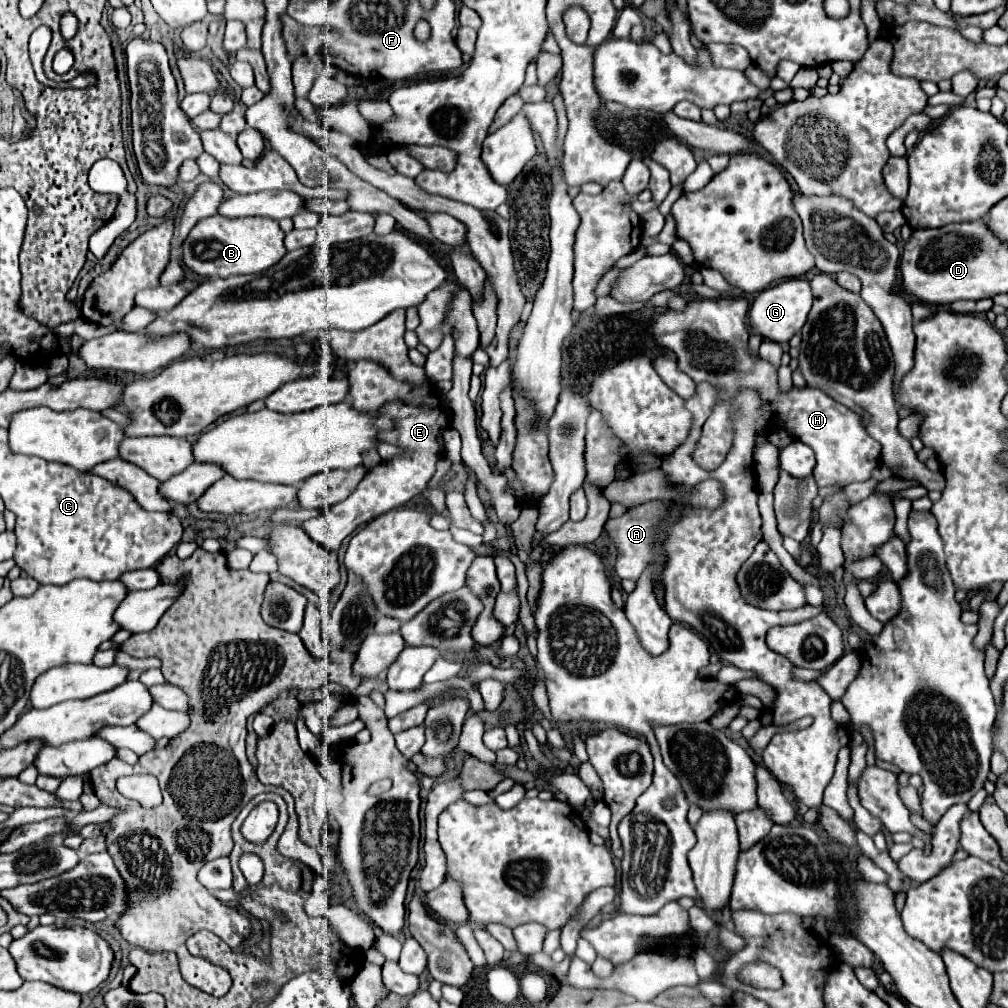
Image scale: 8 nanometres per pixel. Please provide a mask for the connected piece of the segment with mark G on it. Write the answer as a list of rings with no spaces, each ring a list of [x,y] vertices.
[[[803,278],[783,280],[777,286],[763,290],[755,298],[755,302],[751,304],[751,310],[749,310],[749,320],[751,320],[751,326],[757,332],[761,332],[763,338],[783,344],[783,342],[789,342],[791,336],[803,328],[807,314],[811,310],[811,304],[813,304],[813,294],[811,294],[811,284],[807,280],[803,280]]]

